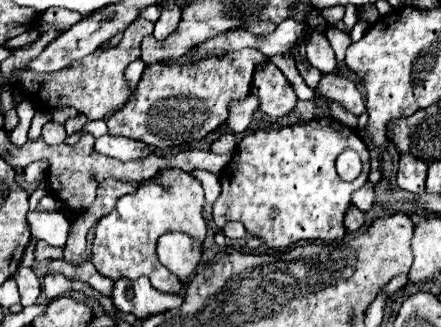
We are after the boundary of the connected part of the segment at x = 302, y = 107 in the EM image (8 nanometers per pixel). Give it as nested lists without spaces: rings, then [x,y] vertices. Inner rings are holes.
[[[298,100],[298,104],[296,104],[294,112],[300,116],[300,120],[302,120],[302,122],[310,122],[310,120],[314,120],[316,106],[314,106],[312,102],[302,102],[302,100]]]

